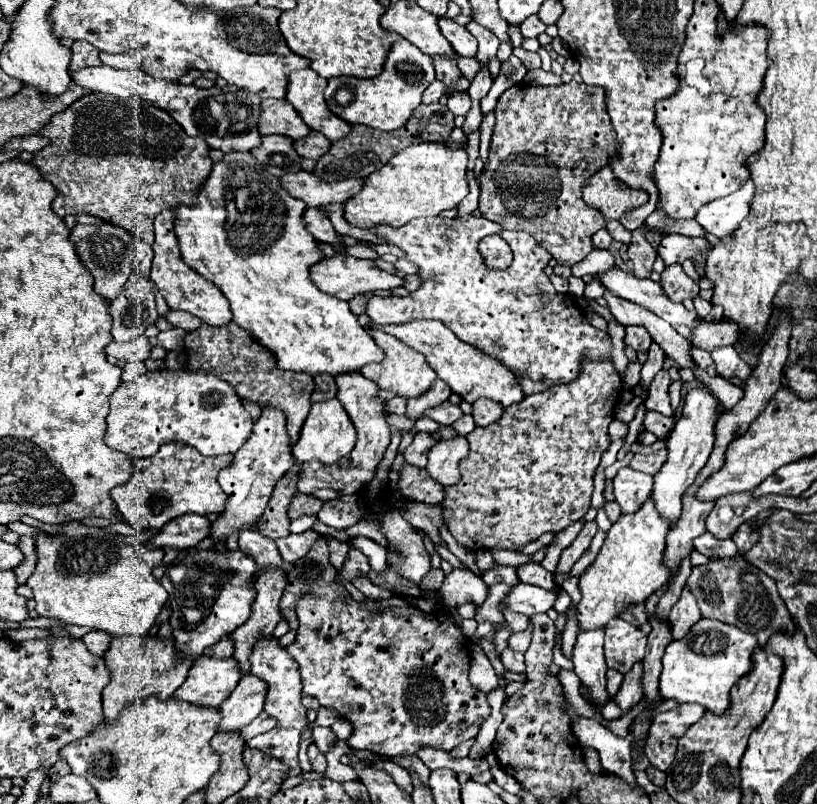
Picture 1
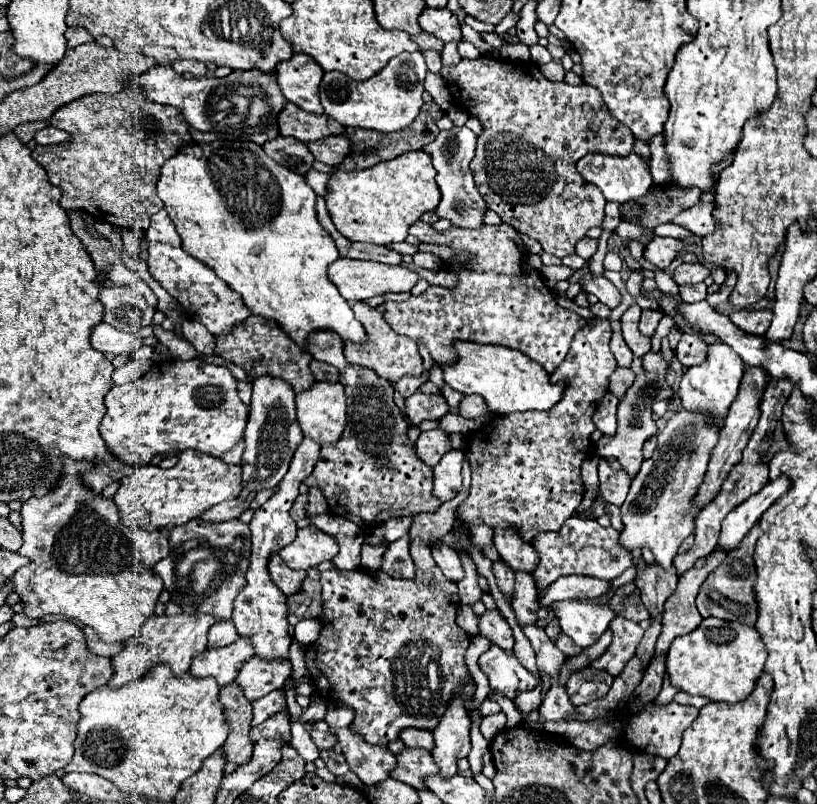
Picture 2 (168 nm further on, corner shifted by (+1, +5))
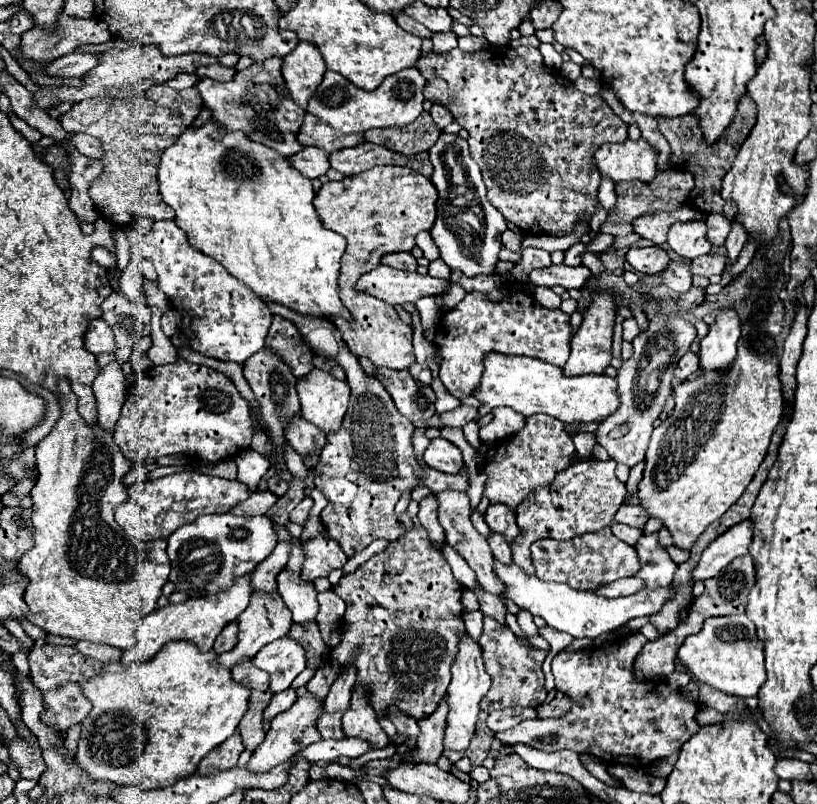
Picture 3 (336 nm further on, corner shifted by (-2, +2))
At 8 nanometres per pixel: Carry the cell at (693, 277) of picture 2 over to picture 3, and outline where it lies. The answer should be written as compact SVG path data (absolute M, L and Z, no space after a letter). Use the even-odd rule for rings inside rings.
M702 255L702 257L694 259L690 265L690 273L702 275L702 277L722 275L724 269L726 269L726 257L724 255Z

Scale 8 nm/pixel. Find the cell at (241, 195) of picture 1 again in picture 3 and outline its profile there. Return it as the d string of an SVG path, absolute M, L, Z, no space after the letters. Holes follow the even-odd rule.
M208 121L198 129L186 129L172 147L162 153L158 185L162 199L174 209L176 225L188 235L188 243L216 259L232 277L242 281L266 303L280 303L308 317L342 317L352 321L350 311L338 297L340 257L346 239L326 229L314 207L312 181L286 163L274 149L250 141L242 133L226 133Z

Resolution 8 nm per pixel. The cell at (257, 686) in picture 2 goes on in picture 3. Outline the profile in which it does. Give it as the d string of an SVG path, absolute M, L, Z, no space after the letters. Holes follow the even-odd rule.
M280 637L262 647L252 663L270 675L270 691L280 693L306 669L306 655L300 643L290 637Z

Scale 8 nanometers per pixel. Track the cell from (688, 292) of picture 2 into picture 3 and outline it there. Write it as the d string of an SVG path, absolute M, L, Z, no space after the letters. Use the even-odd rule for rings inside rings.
M670 259L670 265L664 273L650 275L642 279L642 285L636 287L640 293L648 293L656 285L666 285L676 293L686 293L692 287L692 275L690 275L690 261L688 259Z

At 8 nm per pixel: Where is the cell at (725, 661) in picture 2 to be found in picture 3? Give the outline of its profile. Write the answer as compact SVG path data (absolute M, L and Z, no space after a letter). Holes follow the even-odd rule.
M746 615L706 619L700 633L686 637L676 653L676 659L694 675L696 681L738 699L756 697L762 683L766 681L764 647L756 637L754 623Z

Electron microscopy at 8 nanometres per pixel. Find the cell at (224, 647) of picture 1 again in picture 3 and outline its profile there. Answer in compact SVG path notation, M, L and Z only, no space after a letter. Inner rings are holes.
M232 621L232 623L228 623L228 625L222 629L222 633L216 637L216 641L214 641L214 651L216 651L216 653L230 651L230 649L234 647L234 643L236 643L236 637L238 637L238 623Z

